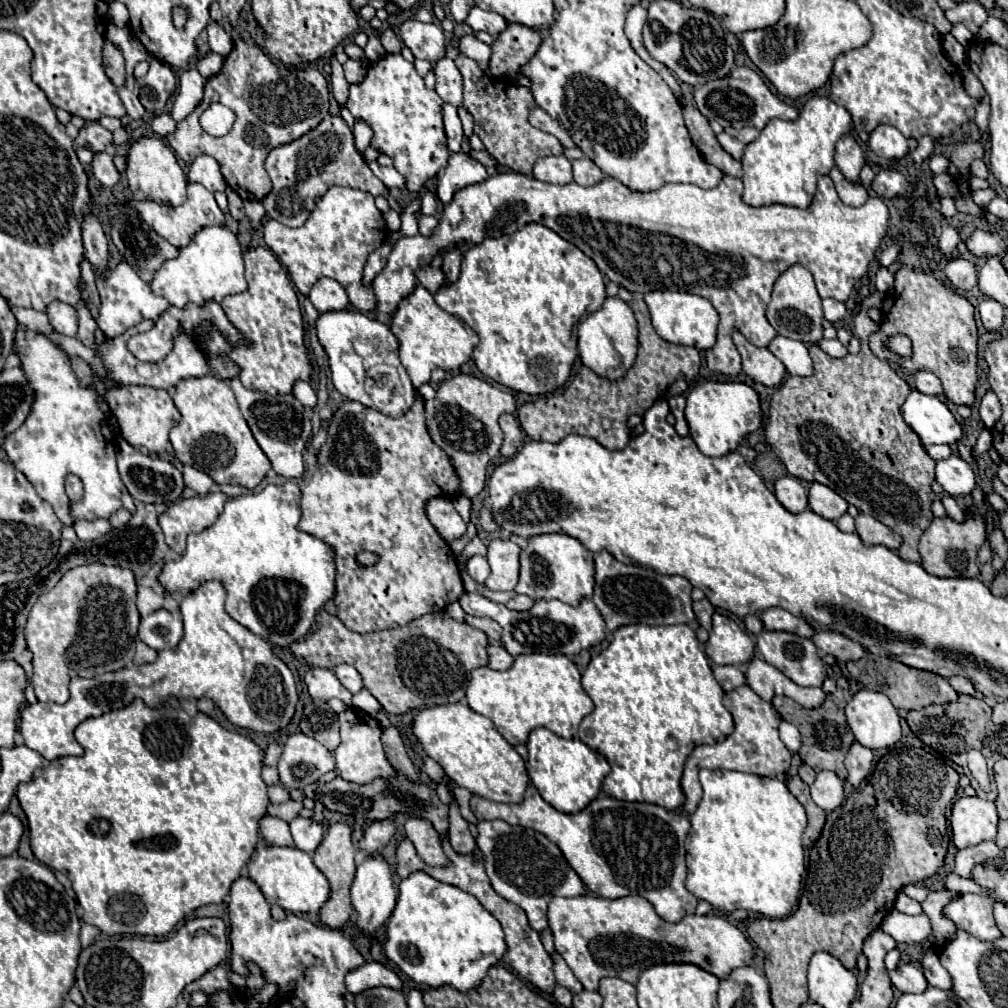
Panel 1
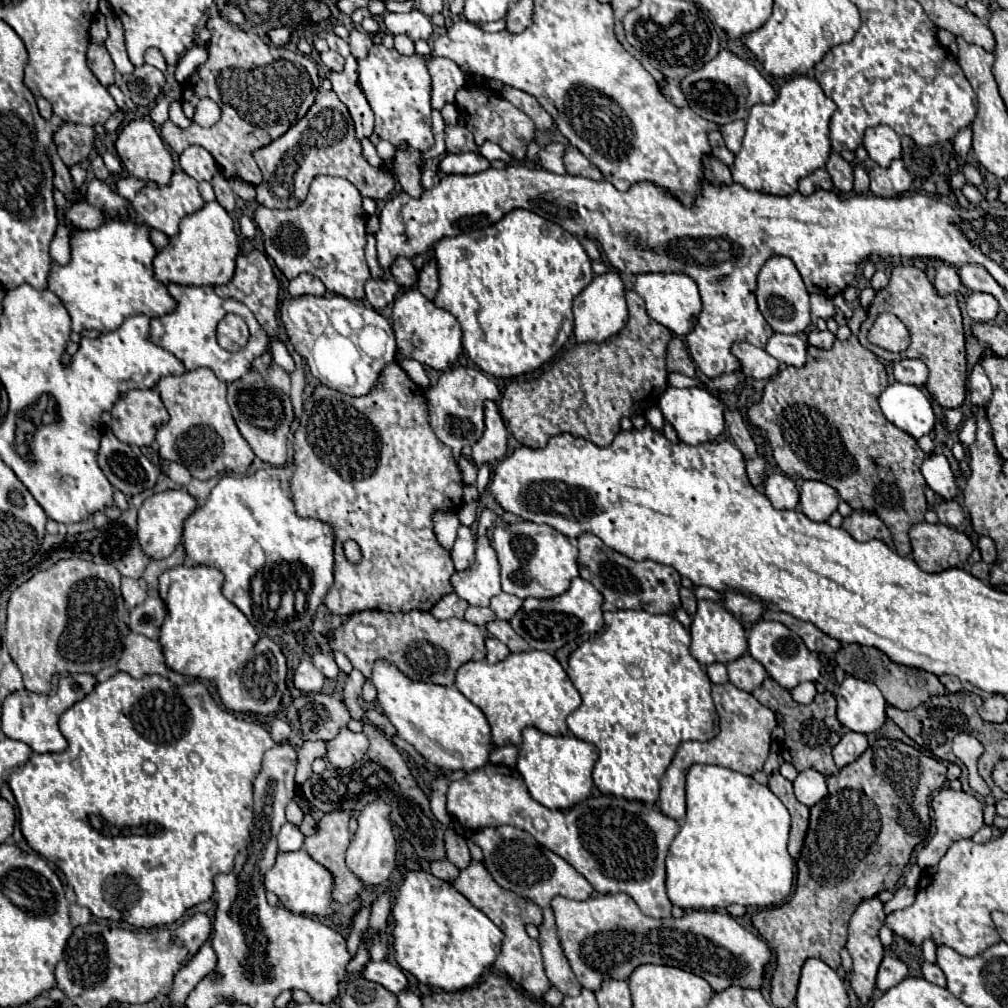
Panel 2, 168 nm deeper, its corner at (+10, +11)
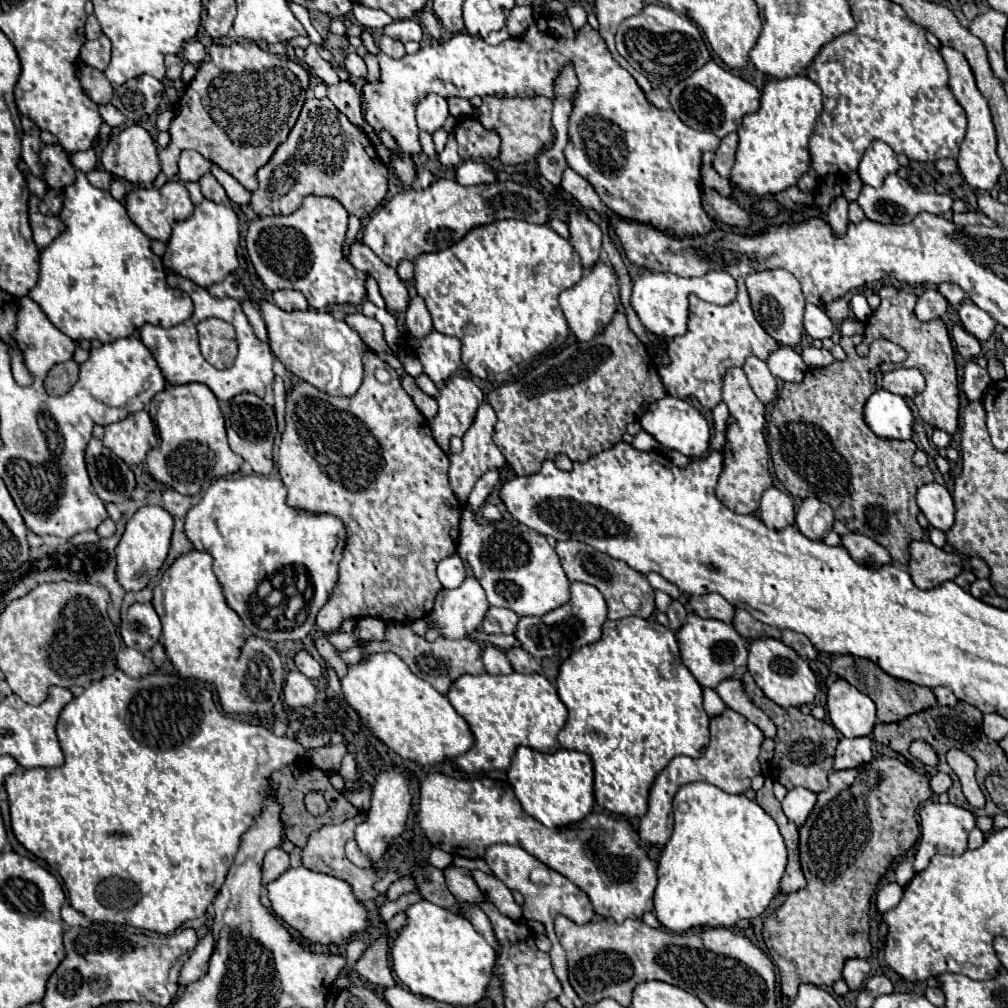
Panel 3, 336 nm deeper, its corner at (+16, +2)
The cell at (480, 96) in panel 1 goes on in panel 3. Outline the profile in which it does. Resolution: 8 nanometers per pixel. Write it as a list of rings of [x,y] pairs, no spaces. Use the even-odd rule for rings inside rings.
[[[474,116],[460,118],[454,134],[462,160],[492,162],[500,156],[500,134],[484,128]]]

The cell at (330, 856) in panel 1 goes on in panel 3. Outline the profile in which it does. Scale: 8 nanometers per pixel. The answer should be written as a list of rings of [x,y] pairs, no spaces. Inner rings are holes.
[[[358,814],[356,818],[350,818],[342,824],[330,824],[330,826],[322,826],[320,830],[312,832],[310,838],[308,838],[308,844],[304,846],[304,852],[302,852],[302,864],[310,870],[316,870],[316,872],[324,872],[324,874],[330,874],[334,878],[340,878],[344,882],[348,882],[352,886],[352,892],[356,894],[356,898],[360,902],[368,902],[368,900],[374,900],[376,898],[376,890],[372,888],[372,884],[382,876],[382,872],[376,872],[376,870],[362,870],[358,866],[354,866],[346,854],[344,854],[344,844],[346,840],[354,838],[354,828],[356,824],[364,818],[364,814]]]

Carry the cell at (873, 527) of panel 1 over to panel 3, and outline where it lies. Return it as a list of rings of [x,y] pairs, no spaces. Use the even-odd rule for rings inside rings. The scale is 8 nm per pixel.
[[[848,532],[846,536],[842,536],[842,546],[858,562],[868,562],[874,566],[892,562],[892,558],[884,546],[880,546],[878,542],[872,542],[872,538],[864,538],[862,534],[856,534],[856,532]]]

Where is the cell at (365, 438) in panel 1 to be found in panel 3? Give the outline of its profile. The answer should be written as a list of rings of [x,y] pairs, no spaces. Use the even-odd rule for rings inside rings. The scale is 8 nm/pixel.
[[[368,352],[364,356],[364,382],[360,386],[360,390],[350,396],[328,396],[322,390],[316,390],[312,384],[308,382],[298,382],[292,392],[286,398],[286,430],[282,434],[282,442],[278,448],[278,470],[280,470],[280,478],[288,490],[288,500],[286,504],[294,510],[304,510],[310,514],[332,514],[336,518],[342,520],[344,528],[346,528],[346,546],[344,546],[344,556],[340,560],[340,570],[338,570],[338,584],[330,596],[330,600],[322,606],[322,610],[316,616],[316,626],[322,632],[336,632],[342,624],[342,620],[346,618],[360,618],[360,616],[378,616],[384,622],[398,622],[398,624],[412,624],[424,616],[428,616],[432,612],[434,606],[434,598],[438,594],[440,580],[436,578],[436,566],[438,562],[442,562],[444,558],[452,556],[456,552],[456,542],[458,542],[458,526],[460,526],[460,518],[462,518],[462,506],[458,502],[458,498],[454,496],[450,482],[448,482],[448,466],[450,460],[448,456],[440,450],[440,446],[434,442],[428,422],[424,418],[424,414],[416,408],[416,404],[412,402],[412,398],[404,392],[404,388],[400,386],[400,376],[398,372],[388,366],[384,360],[380,360],[376,354]],[[376,368],[384,368],[390,374],[390,382],[382,384],[376,380],[374,372]]]

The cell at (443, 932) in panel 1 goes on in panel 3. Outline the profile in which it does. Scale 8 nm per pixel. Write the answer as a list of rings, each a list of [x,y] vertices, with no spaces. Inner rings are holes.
[[[428,900],[414,902],[404,914],[406,926],[392,944],[392,968],[400,982],[404,982],[412,994],[450,1006],[472,1006],[482,1000],[496,962],[496,950],[484,936],[460,914]]]

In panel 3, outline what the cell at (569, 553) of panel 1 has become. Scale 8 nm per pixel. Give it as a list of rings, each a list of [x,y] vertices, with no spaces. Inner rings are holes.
[[[464,508],[458,554],[470,564],[472,574],[480,580],[492,606],[510,608],[518,616],[544,616],[570,598],[570,580],[560,566],[556,550],[542,534],[530,528],[514,526],[504,520],[480,524],[476,522],[476,514]]]

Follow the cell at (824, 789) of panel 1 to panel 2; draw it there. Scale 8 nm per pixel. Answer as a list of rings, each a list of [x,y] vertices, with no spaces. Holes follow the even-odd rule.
[[[806,769],[802,773],[798,773],[796,781],[794,781],[794,795],[796,799],[806,805],[812,807],[816,805],[824,795],[826,795],[826,779],[814,771],[814,769]]]

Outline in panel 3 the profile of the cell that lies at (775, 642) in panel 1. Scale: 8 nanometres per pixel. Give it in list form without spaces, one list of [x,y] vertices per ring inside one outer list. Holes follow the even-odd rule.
[[[758,638],[752,640],[748,648],[748,672],[756,680],[756,684],[762,688],[762,692],[774,700],[776,704],[788,708],[788,706],[802,706],[802,704],[812,704],[818,682],[814,672],[810,670],[808,662],[800,658],[790,646],[776,638]]]

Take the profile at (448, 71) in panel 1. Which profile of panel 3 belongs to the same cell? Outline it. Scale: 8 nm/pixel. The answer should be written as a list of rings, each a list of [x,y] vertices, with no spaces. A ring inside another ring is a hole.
[[[428,94],[416,108],[416,120],[420,130],[434,132],[444,126],[444,120],[448,118],[448,100],[440,94]]]

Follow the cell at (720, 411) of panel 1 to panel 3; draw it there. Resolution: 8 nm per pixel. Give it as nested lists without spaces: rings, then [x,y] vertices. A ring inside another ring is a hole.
[[[666,396],[658,402],[654,402],[648,412],[640,418],[640,426],[650,432],[666,450],[678,450],[688,458],[700,458],[708,452],[710,446],[710,426],[706,418],[686,400]]]

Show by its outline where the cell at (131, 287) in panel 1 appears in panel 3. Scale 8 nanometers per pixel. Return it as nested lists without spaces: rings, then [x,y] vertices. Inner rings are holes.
[[[76,172],[76,182],[66,186],[66,202],[60,212],[66,230],[40,254],[40,278],[30,290],[30,298],[40,304],[48,320],[72,340],[100,340],[110,344],[124,336],[134,336],[142,324],[176,326],[190,318],[192,300],[186,292],[168,288],[162,260],[150,250],[150,238],[130,220],[122,202],[108,190],[94,188],[84,172]]]

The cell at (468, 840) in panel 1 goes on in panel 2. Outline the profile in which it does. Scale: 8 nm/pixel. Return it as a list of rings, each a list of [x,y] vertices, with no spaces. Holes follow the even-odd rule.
[[[452,829],[446,831],[446,853],[448,853],[450,863],[456,865],[458,869],[466,869],[472,861],[466,841],[460,835],[456,835]]]

